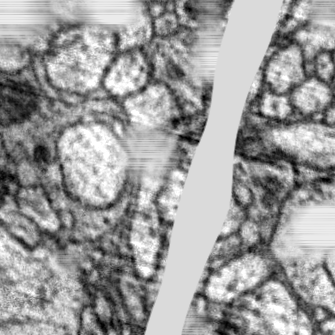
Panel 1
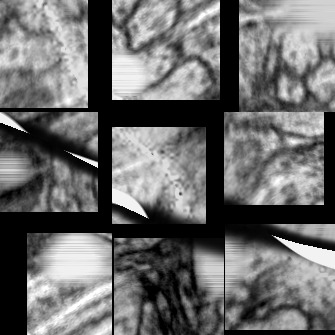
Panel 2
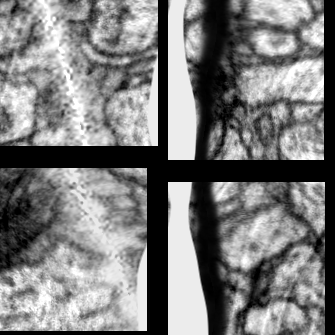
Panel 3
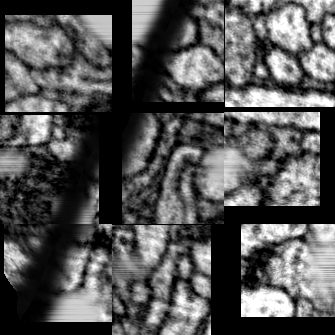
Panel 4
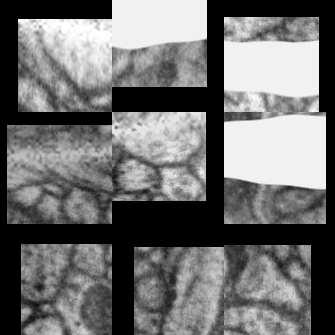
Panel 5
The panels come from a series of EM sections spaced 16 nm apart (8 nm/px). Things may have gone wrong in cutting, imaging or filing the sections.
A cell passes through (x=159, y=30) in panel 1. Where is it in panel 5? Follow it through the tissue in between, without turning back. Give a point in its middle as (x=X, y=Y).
(x=88, y=256)

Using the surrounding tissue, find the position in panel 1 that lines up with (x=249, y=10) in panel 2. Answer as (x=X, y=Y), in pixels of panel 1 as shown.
(x=192, y=28)

